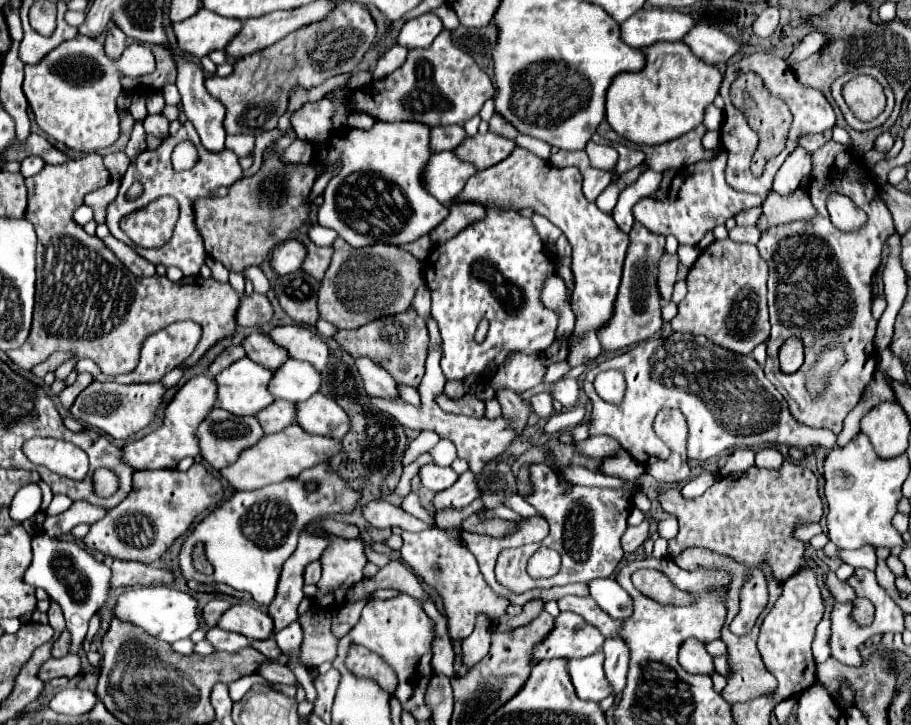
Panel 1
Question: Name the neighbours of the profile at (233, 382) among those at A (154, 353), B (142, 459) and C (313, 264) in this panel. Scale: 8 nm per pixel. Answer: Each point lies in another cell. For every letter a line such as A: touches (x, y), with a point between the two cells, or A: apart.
A: apart
B: touches (216, 391)
C: apart

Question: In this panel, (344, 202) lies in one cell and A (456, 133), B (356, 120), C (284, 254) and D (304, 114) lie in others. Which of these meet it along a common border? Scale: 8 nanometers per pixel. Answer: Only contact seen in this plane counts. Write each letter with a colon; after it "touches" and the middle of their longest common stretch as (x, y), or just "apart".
A: touches (429, 141)
B: touches (362, 129)
C: apart
D: touches (325, 140)

